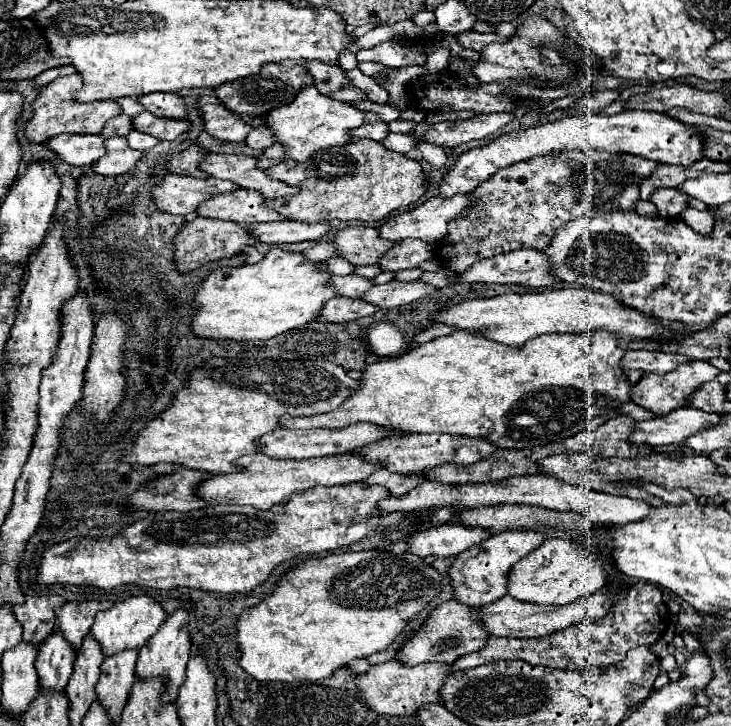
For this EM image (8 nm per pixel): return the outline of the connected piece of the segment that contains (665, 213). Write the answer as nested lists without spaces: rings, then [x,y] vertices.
[[[659,189],[653,191],[649,201],[657,207],[657,213],[665,219],[677,217],[687,207],[687,195],[677,189]]]

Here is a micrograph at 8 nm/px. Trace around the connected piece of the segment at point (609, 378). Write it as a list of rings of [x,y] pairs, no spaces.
[[[453,331],[451,335],[445,337],[435,337],[399,357],[385,357],[377,363],[371,363],[361,379],[359,379],[359,389],[351,391],[351,395],[347,397],[347,401],[343,401],[335,411],[323,413],[323,415],[313,415],[313,417],[297,417],[297,419],[283,419],[283,423],[279,423],[279,427],[283,429],[343,429],[355,423],[373,423],[391,431],[403,431],[403,433],[447,433],[447,435],[463,435],[463,437],[475,437],[475,439],[487,439],[491,445],[499,447],[499,449],[533,449],[537,445],[547,445],[553,441],[563,441],[571,435],[577,435],[581,431],[593,431],[599,425],[603,425],[605,421],[613,419],[615,415],[619,415],[619,407],[629,399],[629,391],[631,387],[639,381],[639,377],[643,375],[641,371],[629,371],[623,373],[619,367],[619,361],[623,357],[623,349],[617,345],[617,337],[609,331],[593,331],[593,333],[583,333],[583,335],[541,335],[539,339],[531,339],[527,345],[523,347],[507,347],[503,343],[495,343],[491,339],[485,339],[481,335],[473,335],[473,333],[465,333],[465,331]]]

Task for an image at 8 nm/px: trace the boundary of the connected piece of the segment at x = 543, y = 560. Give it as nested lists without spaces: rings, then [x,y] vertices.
[[[549,539],[527,557],[519,559],[507,575],[507,595],[525,603],[537,605],[567,605],[581,597],[587,597],[605,585],[605,571],[599,559],[591,557],[591,551],[571,539]]]

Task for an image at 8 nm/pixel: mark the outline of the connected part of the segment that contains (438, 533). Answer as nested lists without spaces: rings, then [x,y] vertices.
[[[441,525],[419,531],[407,539],[407,551],[425,559],[425,557],[455,557],[471,545],[487,539],[487,531],[479,527],[465,525]]]

